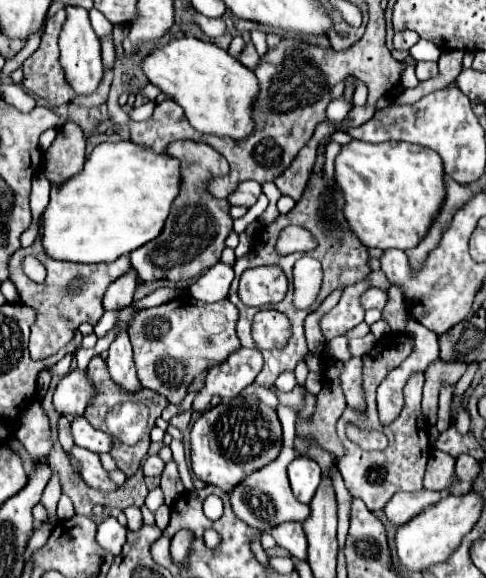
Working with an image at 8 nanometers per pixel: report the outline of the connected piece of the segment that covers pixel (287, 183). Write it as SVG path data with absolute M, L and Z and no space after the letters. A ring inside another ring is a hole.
M326 122L320 124L310 140L310 144L306 144L306 148L302 148L302 152L298 152L298 156L294 158L294 164L290 164L290 168L286 168L286 172L282 172L274 184L278 186L282 195L290 196L296 202L301 198L305 189L310 170L314 166L314 158L316 158L316 148L320 144L322 138L330 136L334 132L334 128Z

